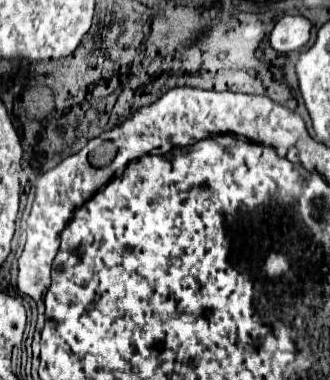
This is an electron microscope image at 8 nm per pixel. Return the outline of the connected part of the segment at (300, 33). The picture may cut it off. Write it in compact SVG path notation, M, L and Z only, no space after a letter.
M283 16L271 36L269 36L269 42L271 46L281 52L281 54L287 54L287 52L295 52L299 48L303 48L311 38L311 22L303 16Z

